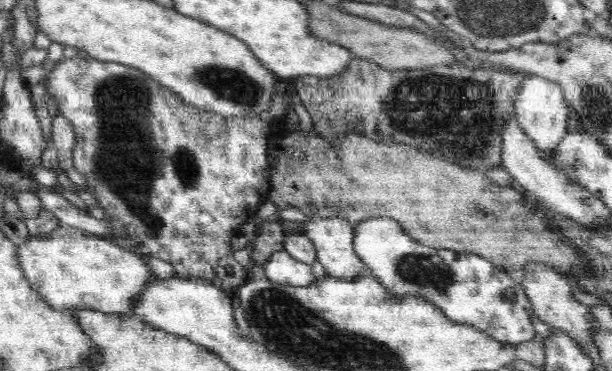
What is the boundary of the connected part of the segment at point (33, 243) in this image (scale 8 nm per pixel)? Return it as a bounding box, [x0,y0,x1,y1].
[18,224,155,318]

